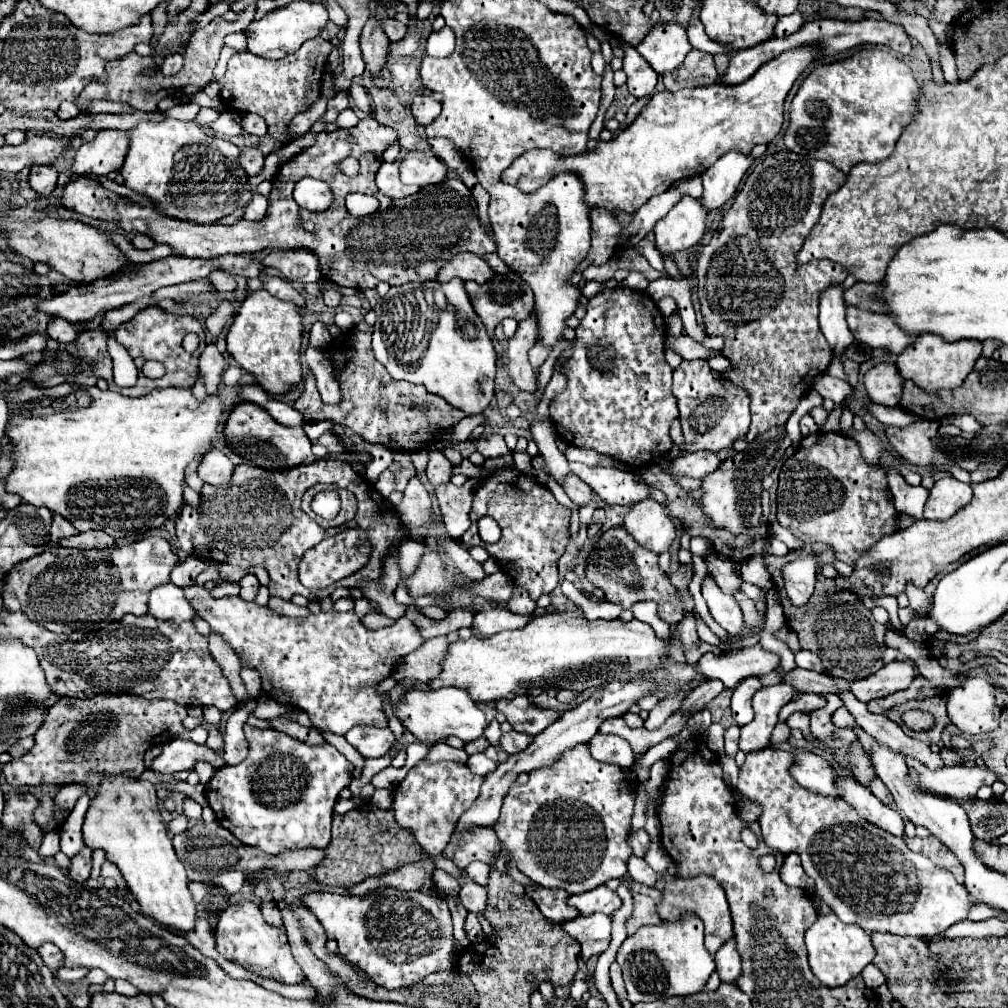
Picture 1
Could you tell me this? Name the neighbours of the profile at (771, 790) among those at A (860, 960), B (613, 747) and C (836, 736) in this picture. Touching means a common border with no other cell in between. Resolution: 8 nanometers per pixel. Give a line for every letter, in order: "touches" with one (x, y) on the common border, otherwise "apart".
A: touches (850, 923)
B: apart
C: apart

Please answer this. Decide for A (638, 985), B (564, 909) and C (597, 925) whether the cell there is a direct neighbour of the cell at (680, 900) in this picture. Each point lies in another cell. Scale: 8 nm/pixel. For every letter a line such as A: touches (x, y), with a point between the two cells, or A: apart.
A: touches (703, 929)
B: apart
C: apart

